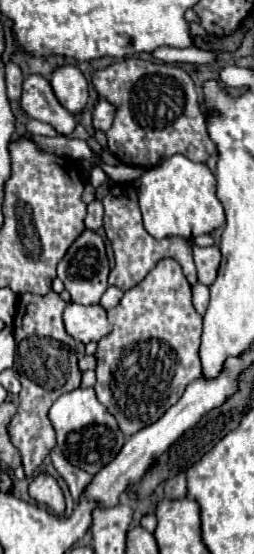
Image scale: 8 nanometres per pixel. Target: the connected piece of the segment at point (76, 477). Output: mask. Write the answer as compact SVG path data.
M54 449L54 451L50 453L50 457L52 457L52 463L54 463L56 471L58 471L58 473L60 473L60 477L66 481L66 485L68 485L68 489L70 489L70 493L72 493L74 501L78 503L78 501L80 501L82 491L90 485L92 475L88 475L86 471L76 469L74 465L70 465L70 463L60 455L60 451L58 451L58 449Z

